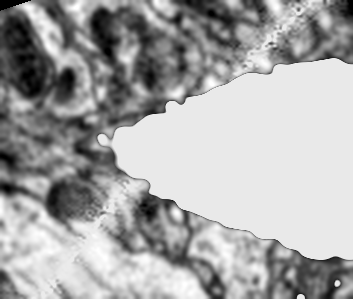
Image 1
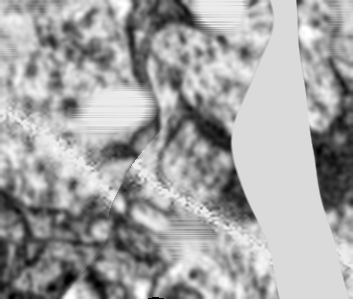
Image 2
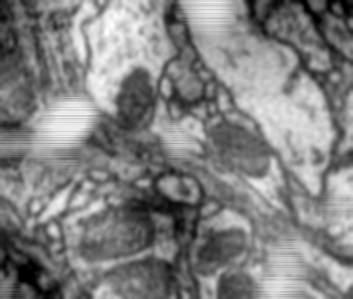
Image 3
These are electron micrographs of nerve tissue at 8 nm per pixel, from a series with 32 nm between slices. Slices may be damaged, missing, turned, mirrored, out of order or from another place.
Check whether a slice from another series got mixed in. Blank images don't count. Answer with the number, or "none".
2

